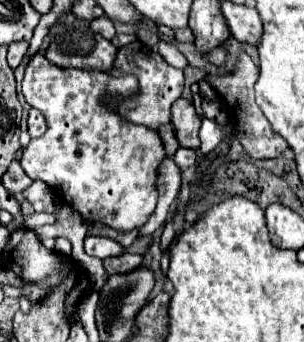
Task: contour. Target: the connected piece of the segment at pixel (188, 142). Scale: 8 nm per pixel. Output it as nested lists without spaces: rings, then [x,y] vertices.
[[[179,98],[171,108],[171,122],[175,126],[175,138],[177,138],[179,146],[197,150],[199,148],[201,118],[197,116],[195,106],[189,100]]]

